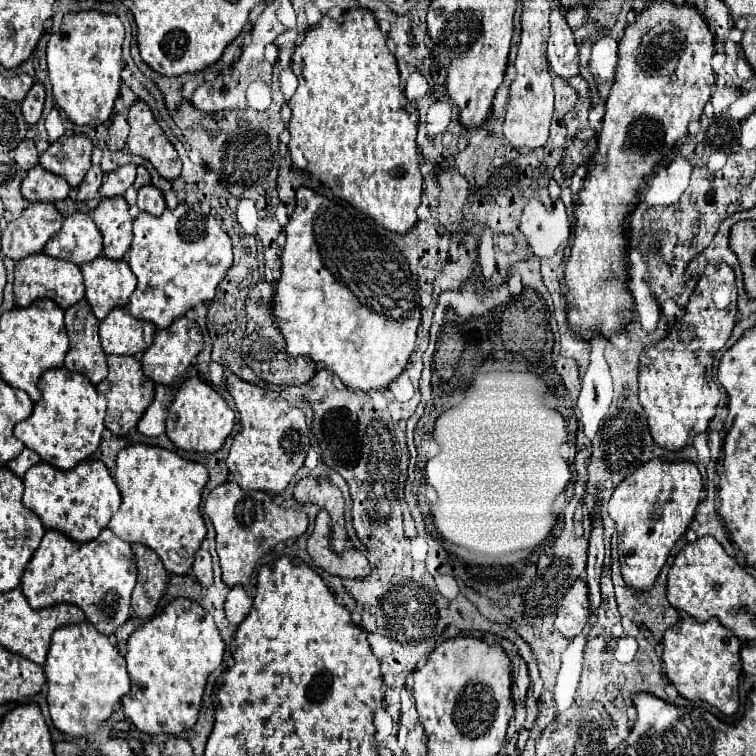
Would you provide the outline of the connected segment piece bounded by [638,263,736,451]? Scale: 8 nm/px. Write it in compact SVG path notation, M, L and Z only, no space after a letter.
M710 263L684 307L682 319L672 327L664 341L644 349L640 355L640 405L648 417L650 433L662 449L678 451L692 445L692 441L686 441L686 435L692 439L694 435L704 433L716 415L720 389L706 375L712 369L712 357L726 345L736 325L736 307L730 305L726 309L718 309L712 301L714 289L722 283L734 287L734 271L726 263Z

